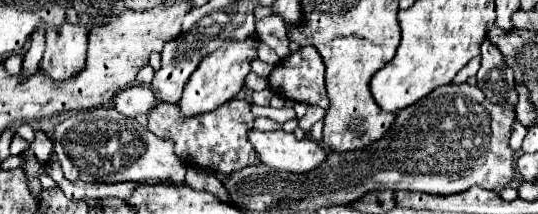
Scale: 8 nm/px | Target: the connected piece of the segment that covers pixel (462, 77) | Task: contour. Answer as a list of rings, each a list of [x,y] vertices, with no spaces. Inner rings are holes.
[[[479,56],[477,58],[473,58],[455,78],[453,78],[453,84],[461,84],[461,82],[465,82],[469,76],[475,76],[477,74],[477,70],[479,70]]]

